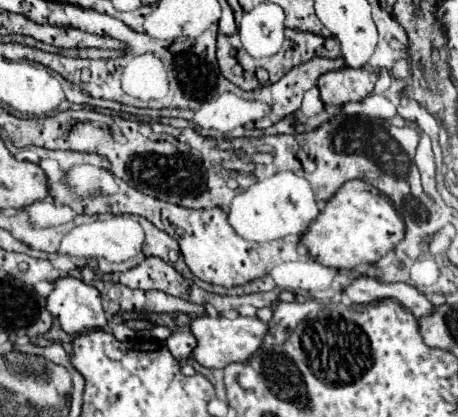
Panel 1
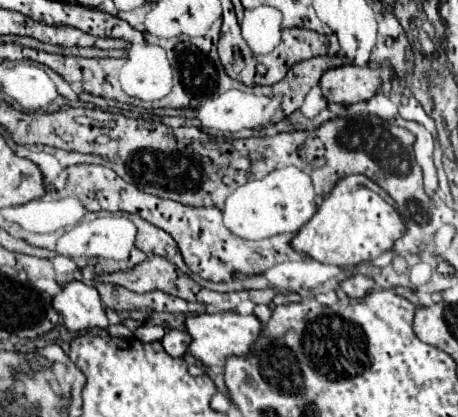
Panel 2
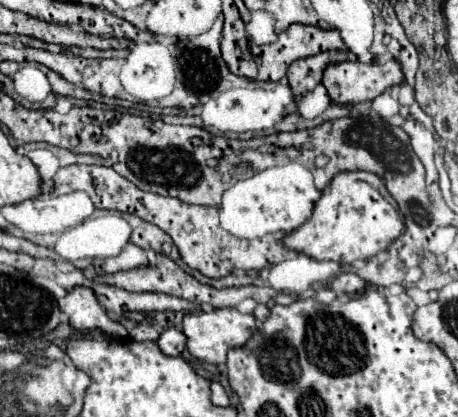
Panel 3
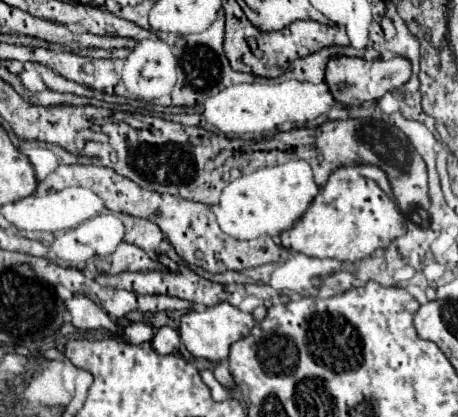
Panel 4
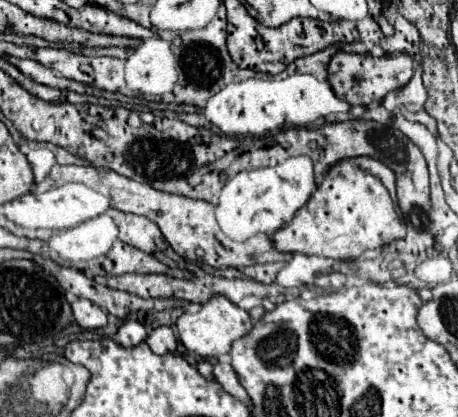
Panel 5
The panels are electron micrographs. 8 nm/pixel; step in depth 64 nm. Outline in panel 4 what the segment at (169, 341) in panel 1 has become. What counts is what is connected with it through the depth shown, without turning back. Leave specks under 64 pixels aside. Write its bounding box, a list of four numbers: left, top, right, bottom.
[150,326,180,354]

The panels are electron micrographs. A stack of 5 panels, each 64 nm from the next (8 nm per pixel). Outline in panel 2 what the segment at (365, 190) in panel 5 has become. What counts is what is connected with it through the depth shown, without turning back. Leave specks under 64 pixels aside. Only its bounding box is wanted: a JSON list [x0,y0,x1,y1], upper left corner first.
[290,174,406,266]

